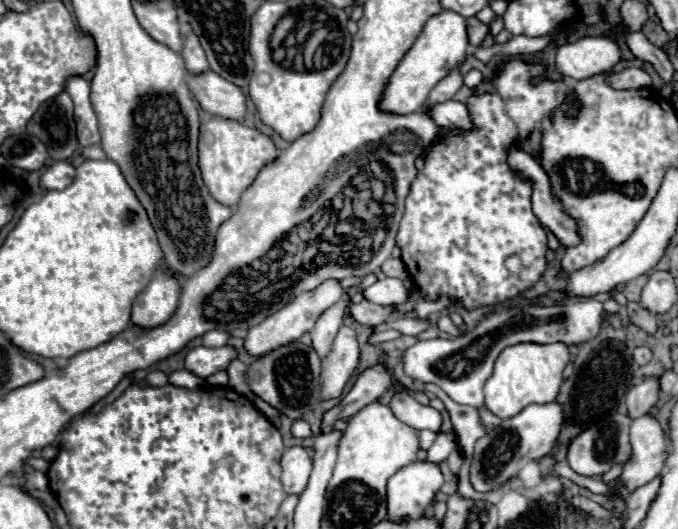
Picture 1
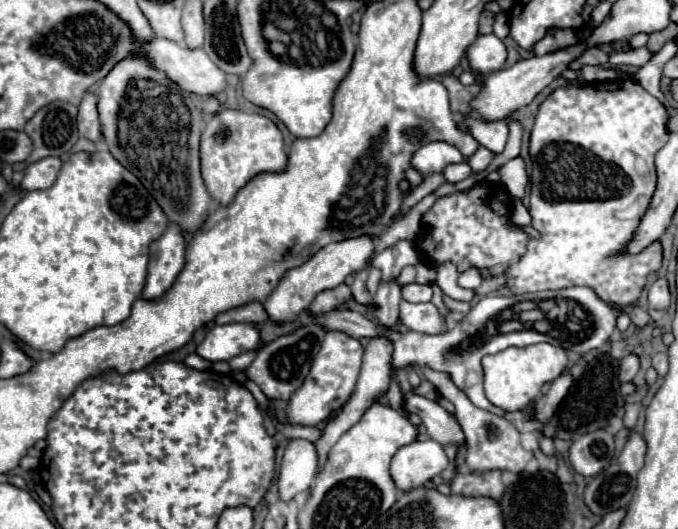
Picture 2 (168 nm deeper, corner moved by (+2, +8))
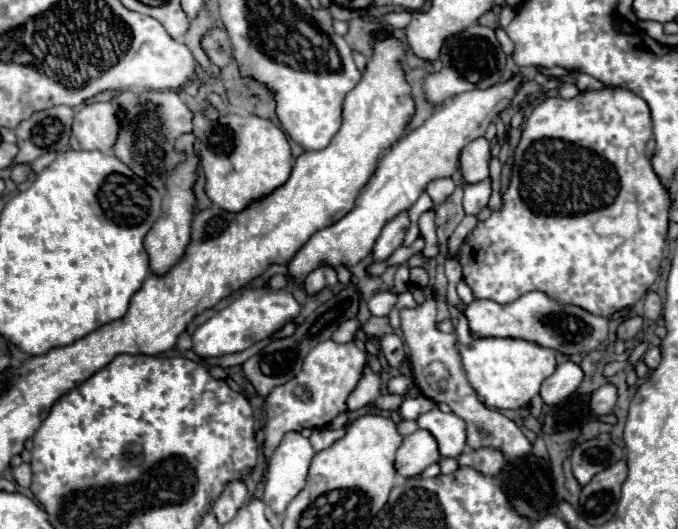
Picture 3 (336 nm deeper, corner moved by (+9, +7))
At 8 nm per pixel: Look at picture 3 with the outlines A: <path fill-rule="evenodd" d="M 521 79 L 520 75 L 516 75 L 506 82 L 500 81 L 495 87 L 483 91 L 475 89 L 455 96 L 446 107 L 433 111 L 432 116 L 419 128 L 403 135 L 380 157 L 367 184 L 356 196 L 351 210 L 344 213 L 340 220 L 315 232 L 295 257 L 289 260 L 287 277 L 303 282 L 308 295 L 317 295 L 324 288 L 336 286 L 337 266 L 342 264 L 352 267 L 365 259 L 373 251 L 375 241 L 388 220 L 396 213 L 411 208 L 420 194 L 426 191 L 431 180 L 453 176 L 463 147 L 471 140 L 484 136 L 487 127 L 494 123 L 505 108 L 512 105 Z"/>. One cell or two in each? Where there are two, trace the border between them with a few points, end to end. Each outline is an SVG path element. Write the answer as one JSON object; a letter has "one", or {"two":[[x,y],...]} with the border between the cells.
{"A":{"two":[[335,267],[325,261],[321,261],[303,278],[303,281]]}}

